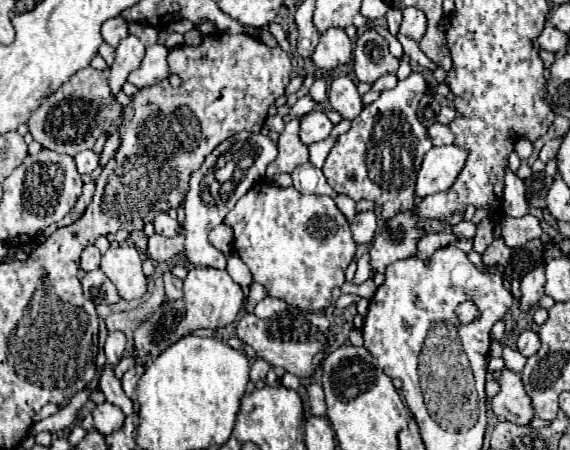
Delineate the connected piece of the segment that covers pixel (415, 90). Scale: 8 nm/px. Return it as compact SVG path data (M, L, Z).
M411 73L407 79L399 81L395 89L383 91L377 101L363 107L363 111L353 119L351 129L337 137L337 143L323 165L327 183L337 193L347 195L353 201L375 201L383 207L385 219L403 211L413 211L415 177L423 155L433 147L427 129L419 123L415 113L425 91L427 83L423 75Z

